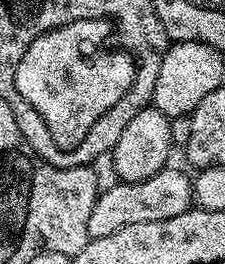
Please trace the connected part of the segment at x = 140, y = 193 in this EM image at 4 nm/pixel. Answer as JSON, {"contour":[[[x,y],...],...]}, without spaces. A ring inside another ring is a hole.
{"contour":[[[173,167],[160,168],[151,174],[151,178],[143,178],[143,182],[123,180],[112,186],[111,190],[98,191],[95,206],[91,206],[91,219],[87,222],[89,239],[107,238],[107,234],[115,234],[115,230],[123,230],[123,226],[135,226],[139,222],[175,218],[175,214],[183,214],[194,207],[192,179]]]}

